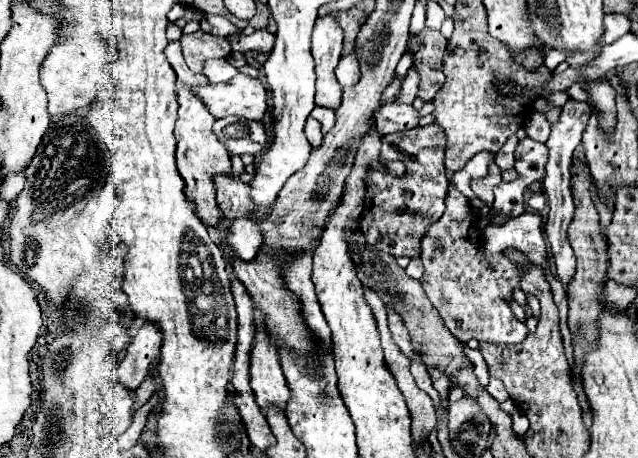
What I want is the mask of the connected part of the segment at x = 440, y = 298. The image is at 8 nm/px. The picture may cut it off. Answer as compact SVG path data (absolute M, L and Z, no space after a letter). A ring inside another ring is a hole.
M450 186L446 212L430 226L422 242L420 258L424 262L424 276L420 282L440 318L444 320L444 326L460 342L476 338L500 344L520 344L528 336L528 328L524 322L514 318L510 306L504 300L506 296L512 296L512 290L518 286L520 270L508 262L508 254L504 252L494 254L488 264L480 244L476 242L476 234L476 212L470 206L470 200ZM454 218L460 218L460 222L454 222Z

